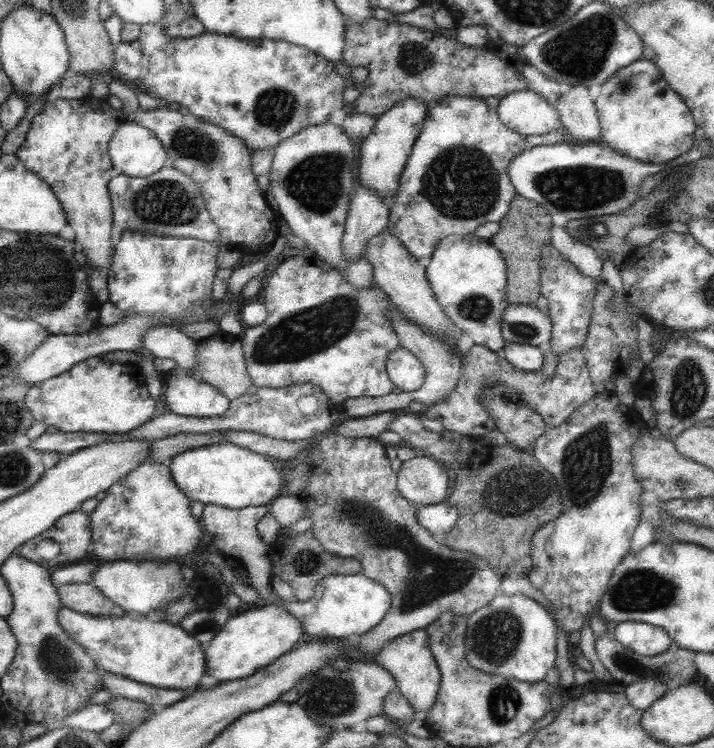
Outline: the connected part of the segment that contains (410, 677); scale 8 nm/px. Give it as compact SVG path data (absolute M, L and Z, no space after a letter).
M413 630L409 634L397 636L395 640L391 640L391 644L377 650L377 656L373 662L375 662L375 666L383 668L391 678L395 678L395 686L397 686L395 690L399 690L399 694L403 698L407 698L407 702L411 704L411 708L415 710L417 716L427 714L427 710L435 702L441 674L435 666L433 652L429 648L429 634L425 630Z

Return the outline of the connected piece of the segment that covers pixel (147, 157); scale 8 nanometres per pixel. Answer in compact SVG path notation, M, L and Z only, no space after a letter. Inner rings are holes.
M137 124L117 126L107 148L115 174L131 178L147 178L161 170L167 160L167 152L155 134Z

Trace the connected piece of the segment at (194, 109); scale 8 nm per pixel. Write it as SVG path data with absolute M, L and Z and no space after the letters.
M143 24L137 40L145 58L145 74L139 82L143 92L175 102L183 112L195 116L203 124L219 126L235 138L241 138L251 152L273 150L279 142L295 136L299 130L307 126L323 126L333 112L347 108L343 102L345 80L335 72L335 64L289 42L239 40L207 32L195 38L169 38L161 24Z

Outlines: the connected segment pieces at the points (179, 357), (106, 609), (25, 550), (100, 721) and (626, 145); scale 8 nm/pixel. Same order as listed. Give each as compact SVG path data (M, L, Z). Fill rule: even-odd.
M151 326L145 330L139 348L151 352L153 358L169 358L175 362L175 368L187 372L195 368L197 344L173 326Z
M89 582L89 584L67 584L67 586L59 586L57 588L57 596L59 596L59 604L63 608L75 610L79 614L85 616L97 616L97 618L121 618L125 616L125 610L113 606L109 600L105 600L97 588Z
M75 510L67 516L61 516L45 534L39 534L37 538L31 538L29 542L25 542L23 546L19 546L15 550L15 556L25 558L29 562L35 562L43 568L51 568L51 566L67 566L67 564L77 564L75 560L81 560L85 556L85 550L89 546L89 536L91 536L91 528L89 528L89 514L83 514L81 510ZM43 540L53 540L59 544L59 554L53 560L41 560L35 554L35 546Z
M87 704L81 710L75 710L75 714L69 714L69 718L63 720L69 728L79 728L85 732L103 732L115 722L115 714L105 704Z
M637 60L611 74L601 84L595 110L603 146L637 162L665 164L693 148L693 132L697 126L689 114L689 106L667 88L661 70L651 62Z

